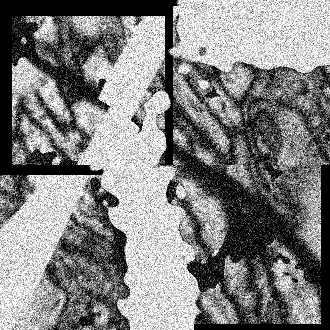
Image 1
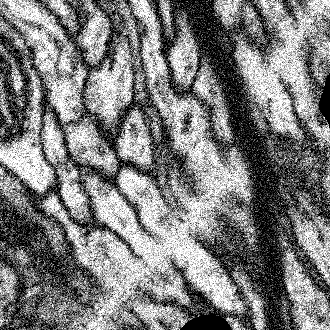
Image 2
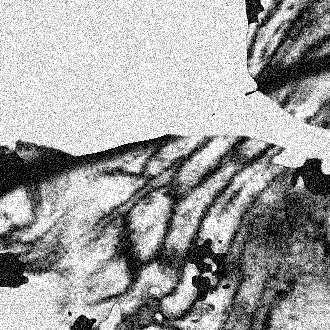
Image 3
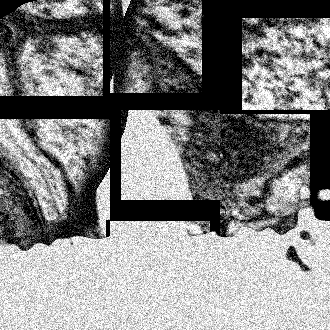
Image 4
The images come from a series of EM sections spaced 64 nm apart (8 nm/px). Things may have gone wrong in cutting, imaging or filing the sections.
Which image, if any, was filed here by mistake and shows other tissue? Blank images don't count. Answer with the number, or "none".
4

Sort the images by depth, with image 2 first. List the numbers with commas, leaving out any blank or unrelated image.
2, 3, 1

